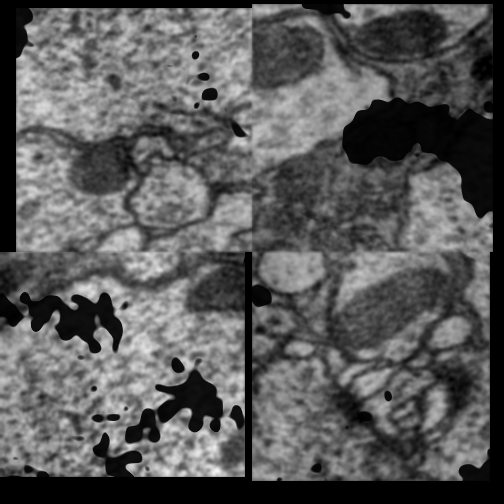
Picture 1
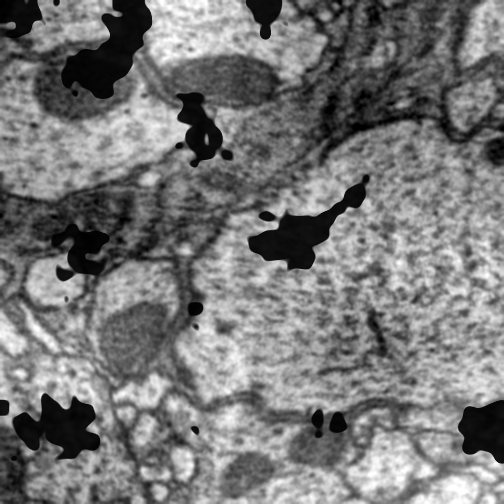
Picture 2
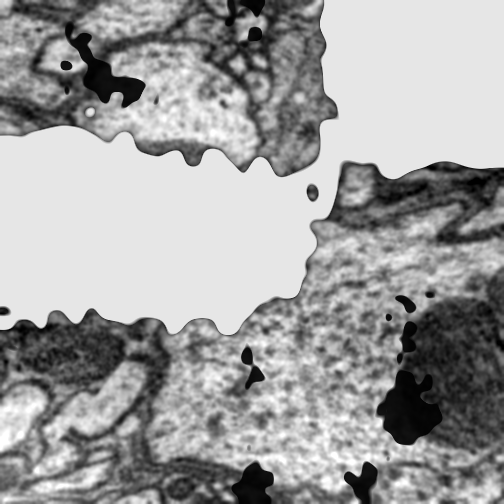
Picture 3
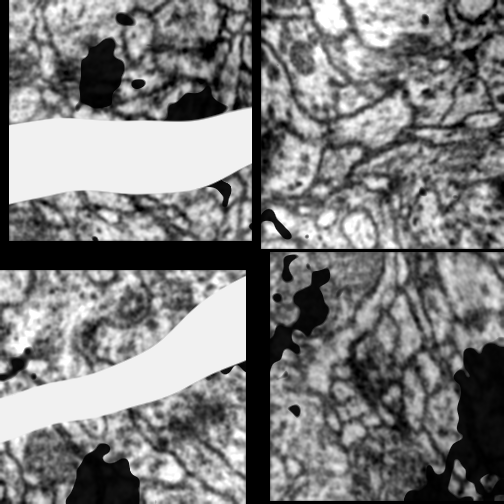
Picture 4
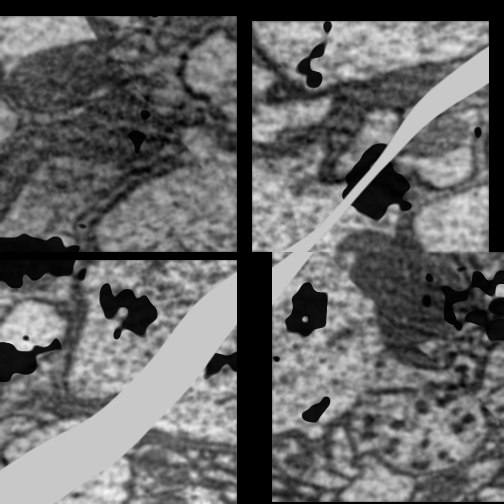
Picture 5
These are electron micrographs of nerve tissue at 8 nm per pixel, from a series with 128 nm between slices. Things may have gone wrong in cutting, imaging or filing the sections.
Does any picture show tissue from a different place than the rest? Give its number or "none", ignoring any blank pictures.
4

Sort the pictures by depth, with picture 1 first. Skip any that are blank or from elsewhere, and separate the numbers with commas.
1, 2, 3, 5

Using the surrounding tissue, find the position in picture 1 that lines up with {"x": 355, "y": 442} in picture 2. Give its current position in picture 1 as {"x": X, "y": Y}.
{"x": 136, "y": 174}

